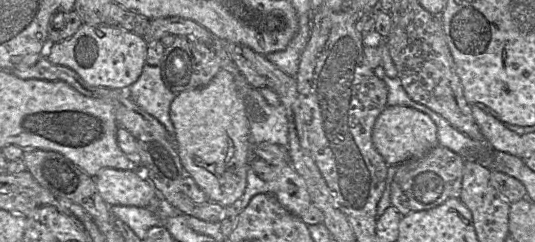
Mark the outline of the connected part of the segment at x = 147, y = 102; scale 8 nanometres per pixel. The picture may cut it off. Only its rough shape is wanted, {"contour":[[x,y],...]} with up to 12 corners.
{"contour":[[146,63],[128,88],[136,105],[174,141],[170,105],[176,94],[159,65]]}

